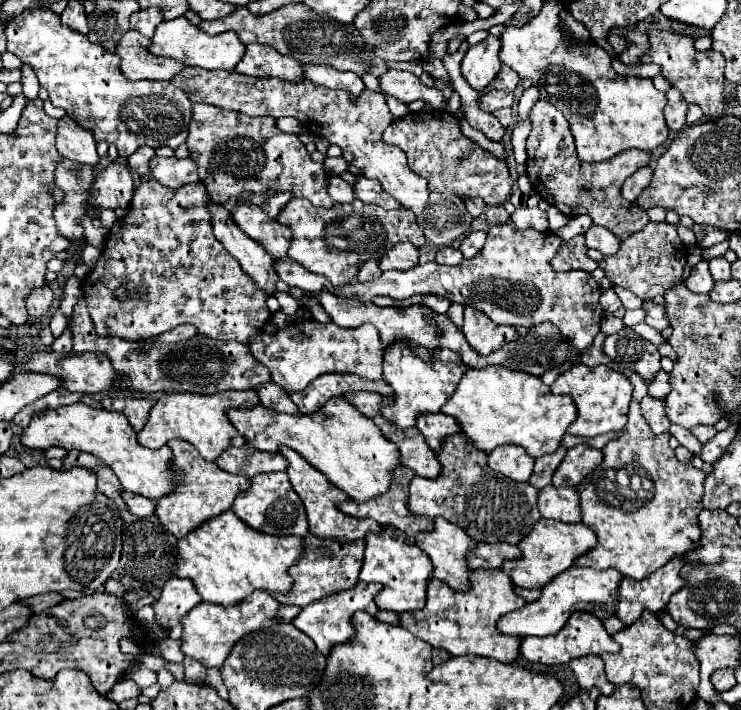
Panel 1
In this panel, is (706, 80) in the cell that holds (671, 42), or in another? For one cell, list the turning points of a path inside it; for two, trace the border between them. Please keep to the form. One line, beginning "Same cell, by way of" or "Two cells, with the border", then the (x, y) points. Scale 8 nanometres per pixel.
Same cell, by way of (701, 80)

